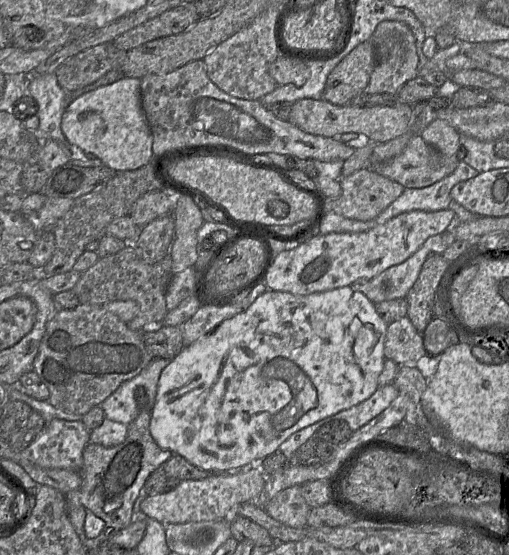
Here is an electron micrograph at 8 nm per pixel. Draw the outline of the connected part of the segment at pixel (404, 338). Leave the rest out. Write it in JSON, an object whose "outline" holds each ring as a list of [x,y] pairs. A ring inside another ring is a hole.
{"outline":[[[406,316],[387,326],[384,355],[399,366],[415,366],[427,353],[419,333]]]}

